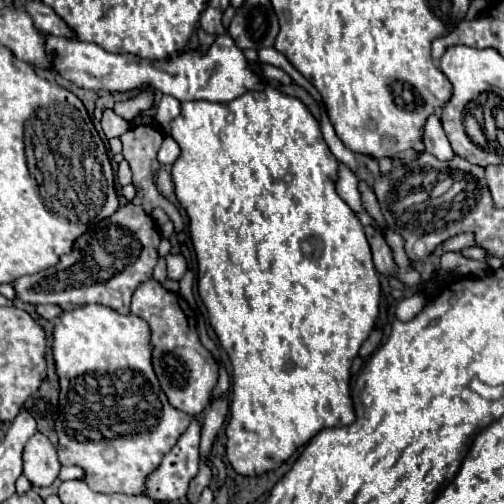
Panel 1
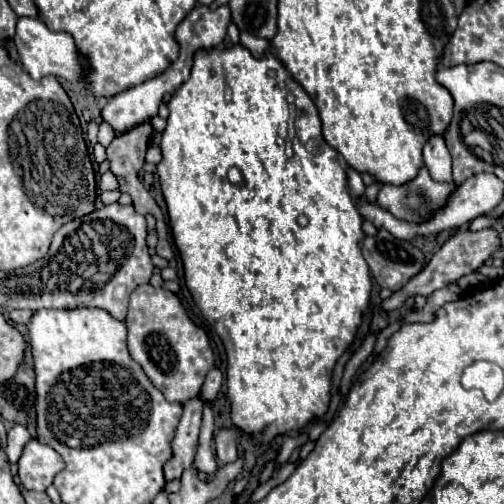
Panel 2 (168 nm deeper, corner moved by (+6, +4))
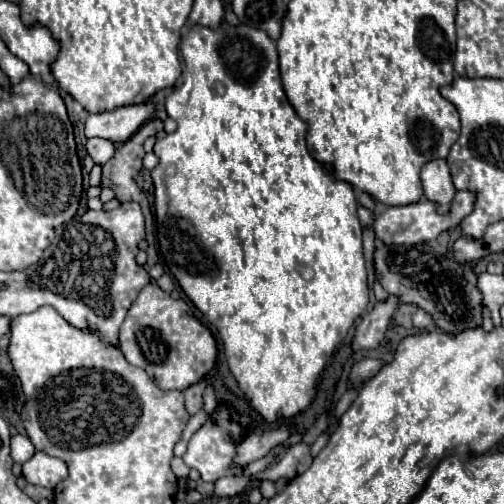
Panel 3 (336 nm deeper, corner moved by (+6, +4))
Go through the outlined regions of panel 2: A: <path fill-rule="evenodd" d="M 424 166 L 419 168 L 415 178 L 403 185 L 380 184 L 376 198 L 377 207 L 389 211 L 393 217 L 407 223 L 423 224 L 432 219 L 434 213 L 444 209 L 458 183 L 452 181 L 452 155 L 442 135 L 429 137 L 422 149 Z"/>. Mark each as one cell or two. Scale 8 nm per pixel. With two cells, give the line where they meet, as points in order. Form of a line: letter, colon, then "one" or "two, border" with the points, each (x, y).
A: two, border (425, 166), (428, 173), (435, 180), (451, 181)

